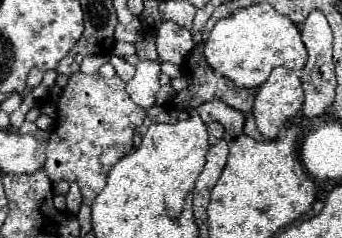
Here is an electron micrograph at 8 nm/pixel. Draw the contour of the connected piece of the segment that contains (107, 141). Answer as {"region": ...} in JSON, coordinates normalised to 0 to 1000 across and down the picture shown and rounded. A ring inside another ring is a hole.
{"region":[[[213,307],[184,382],[184,416],[173,416],[173,433],[167,433],[161,542],[137,592],[132,727],[143,735],[143,761],[149,769],[219,761],[243,811],[249,853],[266,861],[272,836],[301,803],[307,752],[313,752],[325,702],[389,626],[389,559],[418,517],[424,483],[430,483],[424,458],[412,458],[406,441],[395,441],[383,424],[383,408],[365,382],[365,349],[348,324],[307,332],[289,307],[278,307],[278,315]]]}

